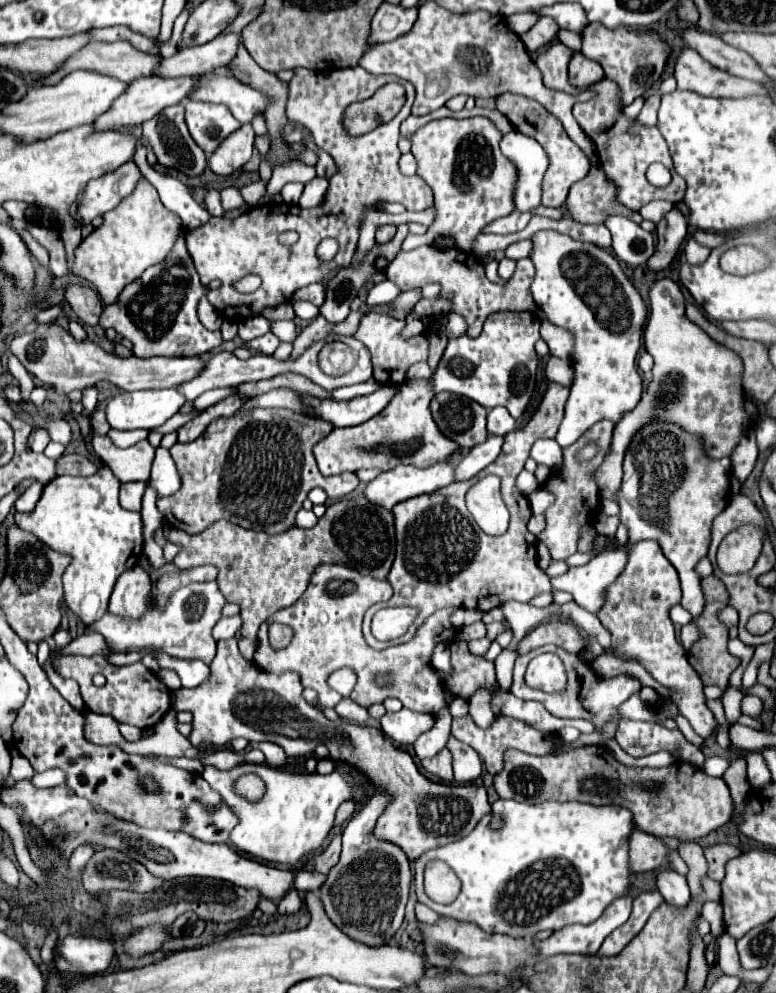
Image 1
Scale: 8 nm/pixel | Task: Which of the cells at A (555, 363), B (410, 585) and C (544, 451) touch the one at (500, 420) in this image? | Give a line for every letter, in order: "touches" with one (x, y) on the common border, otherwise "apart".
A: apart
B: touches (510, 433)
C: apart

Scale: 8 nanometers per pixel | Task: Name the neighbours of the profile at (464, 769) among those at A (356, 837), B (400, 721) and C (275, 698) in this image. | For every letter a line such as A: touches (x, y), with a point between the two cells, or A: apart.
A: apart
B: apart
C: touches (461, 784)

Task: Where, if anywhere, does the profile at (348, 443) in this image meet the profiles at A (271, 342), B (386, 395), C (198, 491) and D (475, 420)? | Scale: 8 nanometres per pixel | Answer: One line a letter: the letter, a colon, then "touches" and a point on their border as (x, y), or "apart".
A: apart
B: touches (370, 417)
C: touches (317, 464)
D: touches (438, 427)

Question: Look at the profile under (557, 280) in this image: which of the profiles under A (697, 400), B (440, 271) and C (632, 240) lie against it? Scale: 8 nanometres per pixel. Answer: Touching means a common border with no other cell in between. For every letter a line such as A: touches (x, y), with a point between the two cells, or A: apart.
A: touches (634, 407)
B: touches (530, 283)
C: touches (614, 255)

